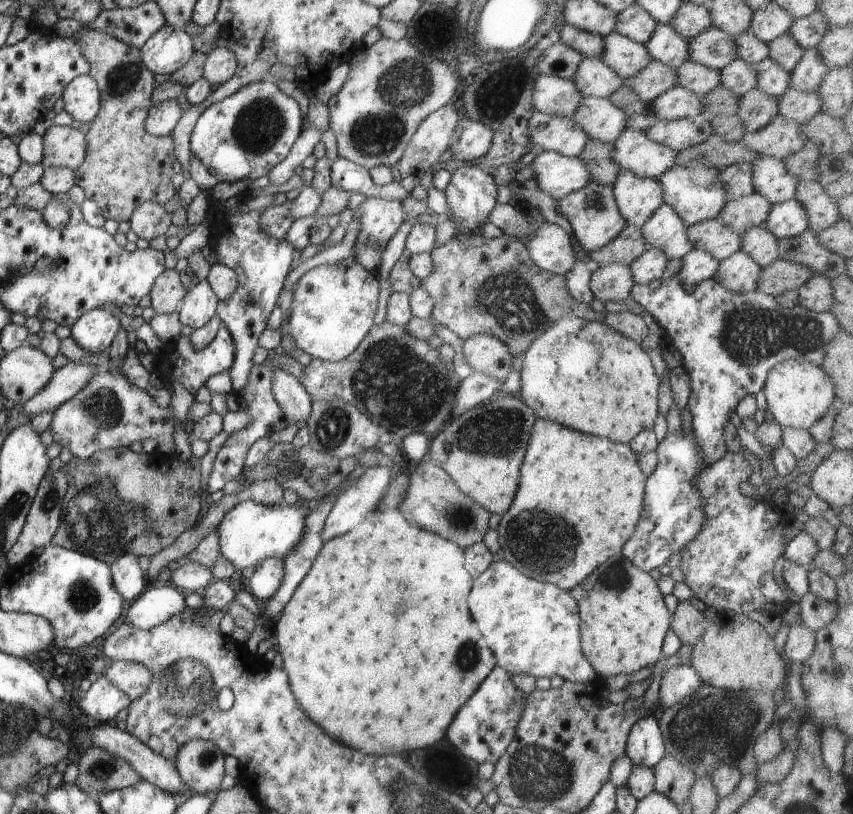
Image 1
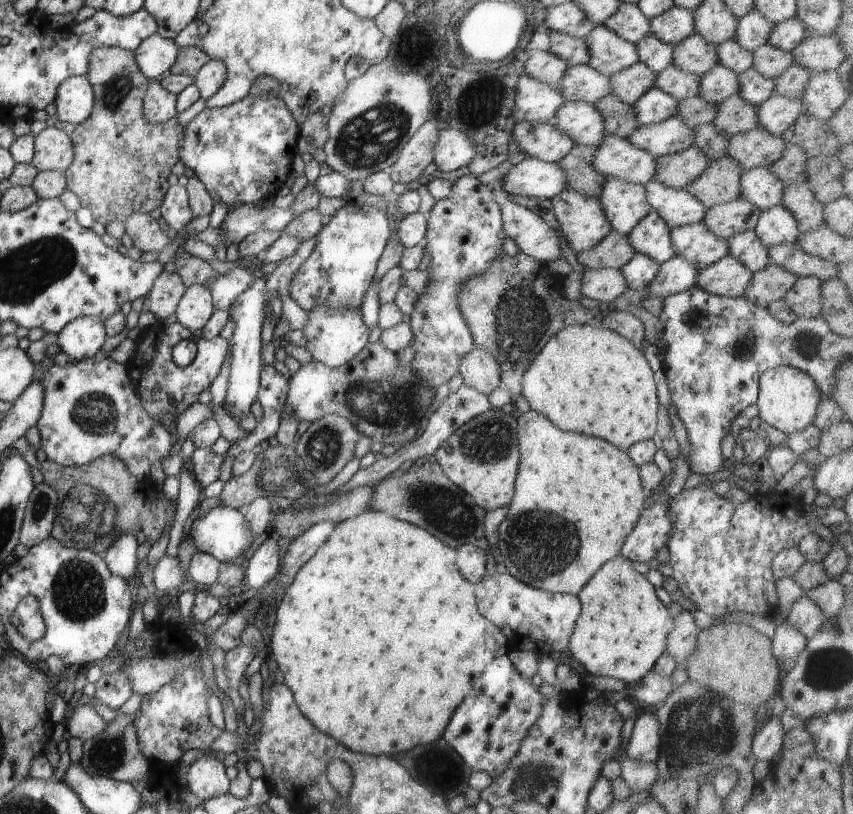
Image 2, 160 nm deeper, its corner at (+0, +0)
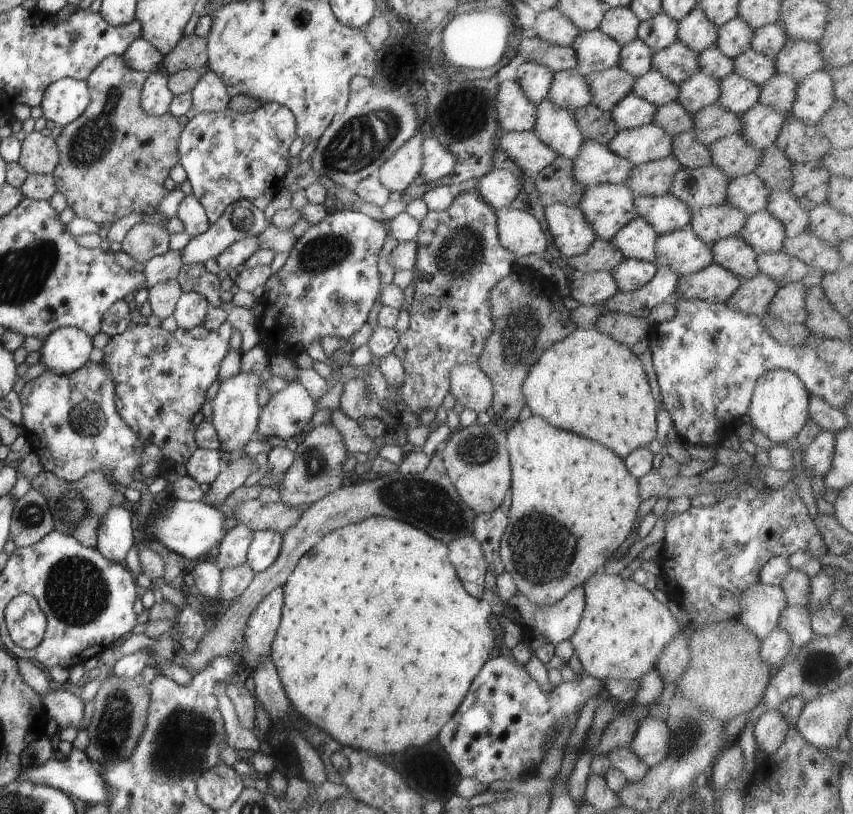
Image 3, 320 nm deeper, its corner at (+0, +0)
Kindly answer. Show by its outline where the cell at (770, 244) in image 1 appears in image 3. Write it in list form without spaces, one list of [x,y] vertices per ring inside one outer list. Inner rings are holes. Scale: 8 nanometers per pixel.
[[[734,235],[711,244],[713,262],[732,271],[743,281],[754,278],[758,273],[757,256],[752,248],[740,235]]]

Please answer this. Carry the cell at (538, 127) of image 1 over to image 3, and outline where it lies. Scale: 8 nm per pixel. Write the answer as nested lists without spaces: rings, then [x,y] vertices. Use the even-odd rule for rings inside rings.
[[[533,130],[500,132],[497,136],[506,156],[528,175],[539,173],[557,157]]]

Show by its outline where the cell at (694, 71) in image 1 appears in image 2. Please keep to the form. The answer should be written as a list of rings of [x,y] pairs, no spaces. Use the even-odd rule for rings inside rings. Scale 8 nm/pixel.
[[[670,64],[656,75],[653,88],[684,101],[698,95],[699,77]]]

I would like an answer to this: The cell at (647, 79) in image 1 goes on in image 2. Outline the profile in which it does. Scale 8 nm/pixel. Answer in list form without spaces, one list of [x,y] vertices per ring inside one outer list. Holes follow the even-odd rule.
[[[634,63],[609,78],[610,95],[614,95],[619,101],[626,104],[634,104],[640,95],[653,88],[657,74],[645,64]]]

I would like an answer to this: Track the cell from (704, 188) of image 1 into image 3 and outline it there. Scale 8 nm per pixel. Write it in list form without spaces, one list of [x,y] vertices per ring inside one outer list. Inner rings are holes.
[[[670,193],[660,196],[635,196],[637,216],[645,218],[657,235],[665,235],[688,226],[692,210]]]

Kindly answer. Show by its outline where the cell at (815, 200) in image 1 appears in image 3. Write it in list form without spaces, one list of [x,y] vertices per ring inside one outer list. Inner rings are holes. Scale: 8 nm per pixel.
[[[772,191],[768,195],[765,210],[783,224],[786,237],[793,237],[809,230],[809,212],[798,204],[798,199],[790,191]]]

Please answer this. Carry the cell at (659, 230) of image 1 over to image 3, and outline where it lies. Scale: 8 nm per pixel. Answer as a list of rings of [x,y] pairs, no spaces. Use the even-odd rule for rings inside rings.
[[[641,216],[623,226],[610,240],[626,259],[654,263],[656,260],[654,227]]]

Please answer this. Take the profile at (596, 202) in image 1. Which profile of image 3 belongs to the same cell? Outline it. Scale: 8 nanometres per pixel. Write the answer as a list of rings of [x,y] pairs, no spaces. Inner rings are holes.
[[[548,205],[544,218],[548,222],[548,232],[564,258],[582,254],[597,239],[579,206]]]

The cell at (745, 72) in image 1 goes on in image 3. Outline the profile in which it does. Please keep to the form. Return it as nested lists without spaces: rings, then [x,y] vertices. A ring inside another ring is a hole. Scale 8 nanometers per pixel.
[[[698,70],[688,80],[679,84],[679,93],[674,101],[682,105],[692,115],[711,104],[721,95],[719,80],[707,77]]]

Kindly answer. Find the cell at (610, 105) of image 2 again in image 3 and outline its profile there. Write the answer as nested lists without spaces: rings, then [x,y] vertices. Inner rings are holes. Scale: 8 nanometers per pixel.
[[[588,103],[581,109],[573,112],[575,123],[581,128],[585,140],[596,141],[607,145],[618,131],[621,131],[612,120],[611,112],[600,110],[600,107]]]

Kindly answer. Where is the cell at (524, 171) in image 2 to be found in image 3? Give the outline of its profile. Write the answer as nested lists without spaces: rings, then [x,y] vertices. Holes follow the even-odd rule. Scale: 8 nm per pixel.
[[[492,169],[479,178],[474,192],[480,195],[495,211],[510,206],[522,190],[520,180],[506,169]]]

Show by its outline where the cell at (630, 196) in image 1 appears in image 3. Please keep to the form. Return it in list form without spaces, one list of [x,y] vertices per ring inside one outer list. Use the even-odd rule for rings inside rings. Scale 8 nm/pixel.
[[[624,184],[586,187],[579,202],[598,239],[609,241],[623,226],[637,217],[633,192]]]

